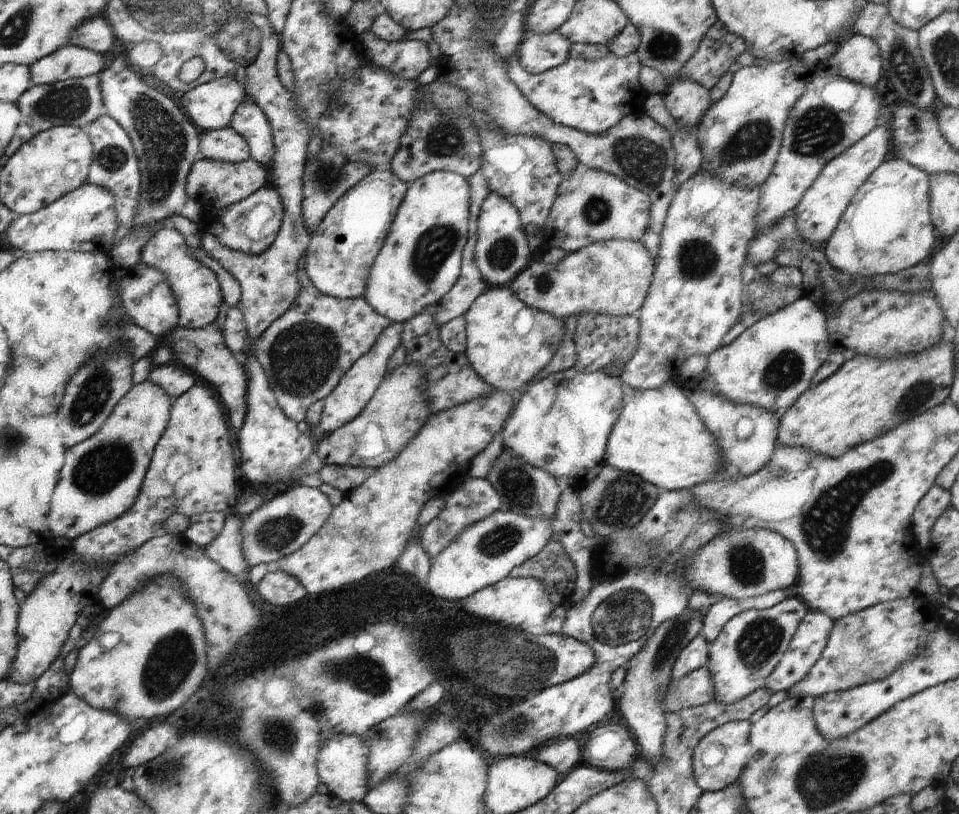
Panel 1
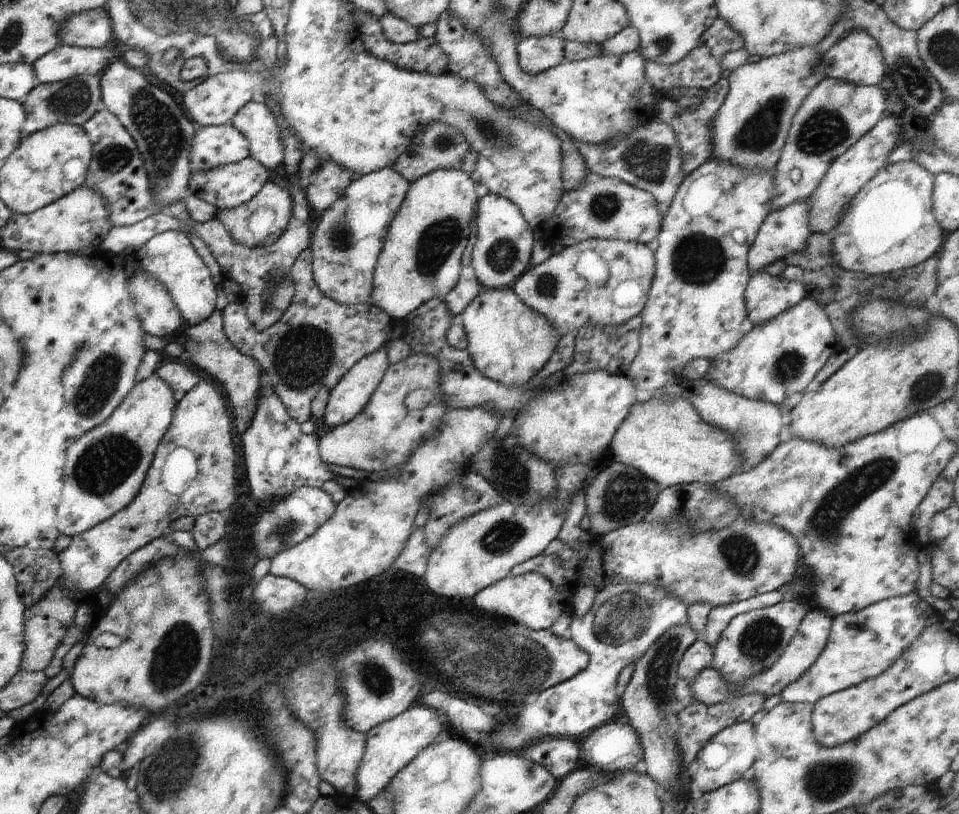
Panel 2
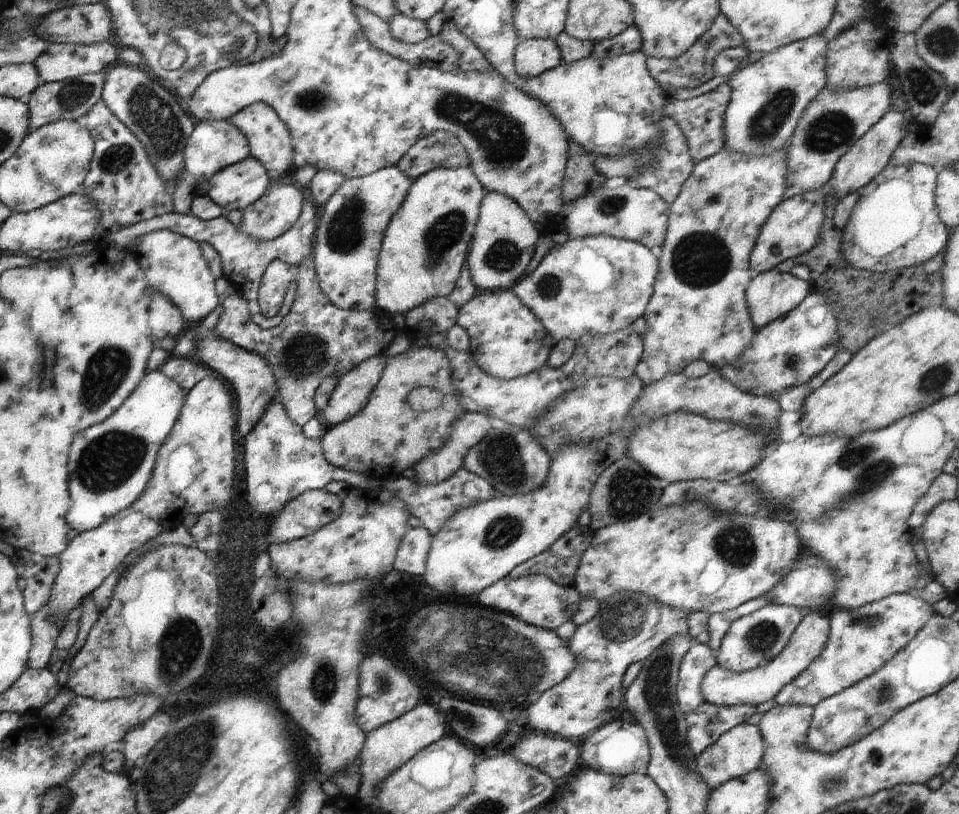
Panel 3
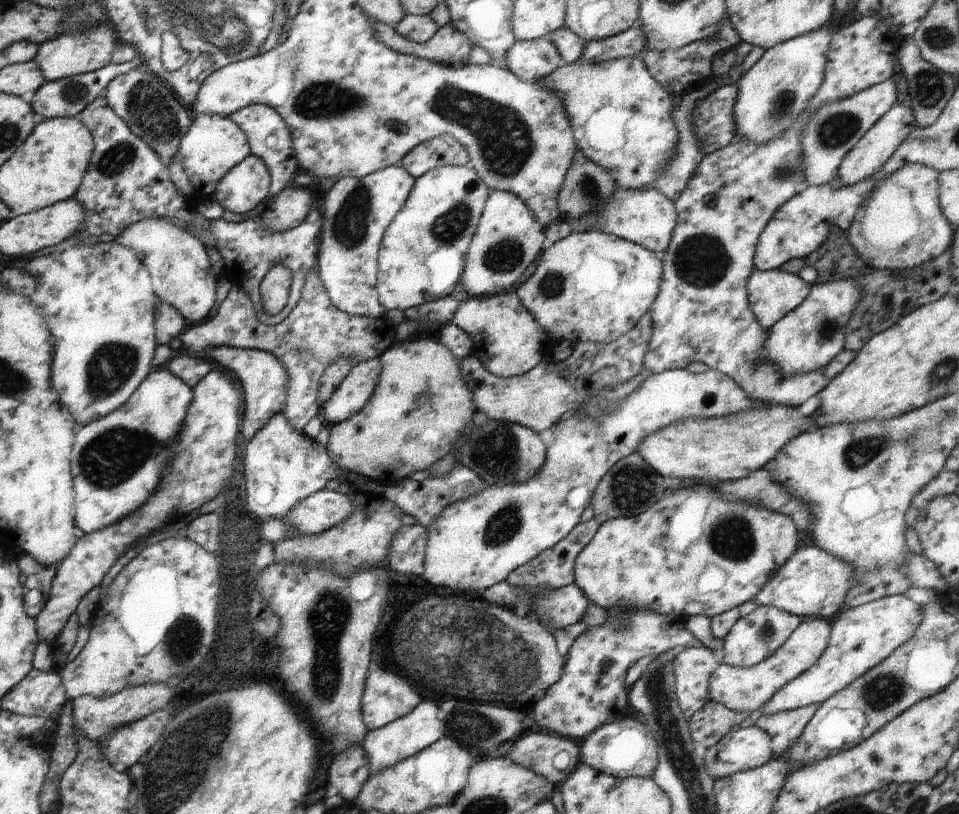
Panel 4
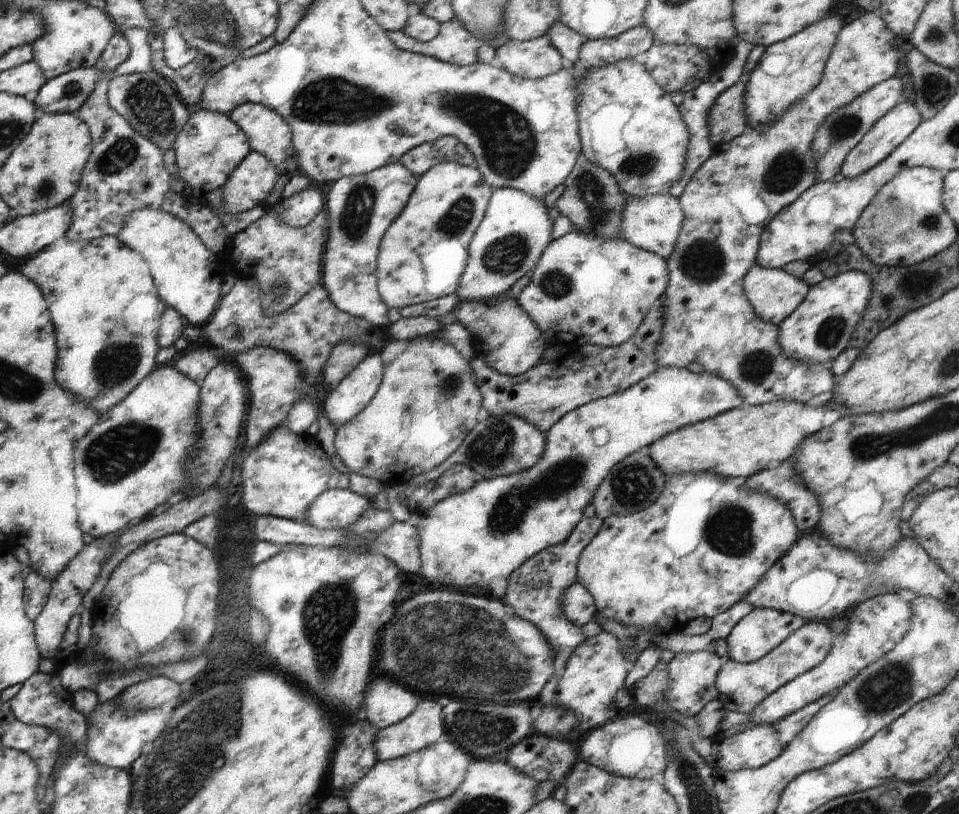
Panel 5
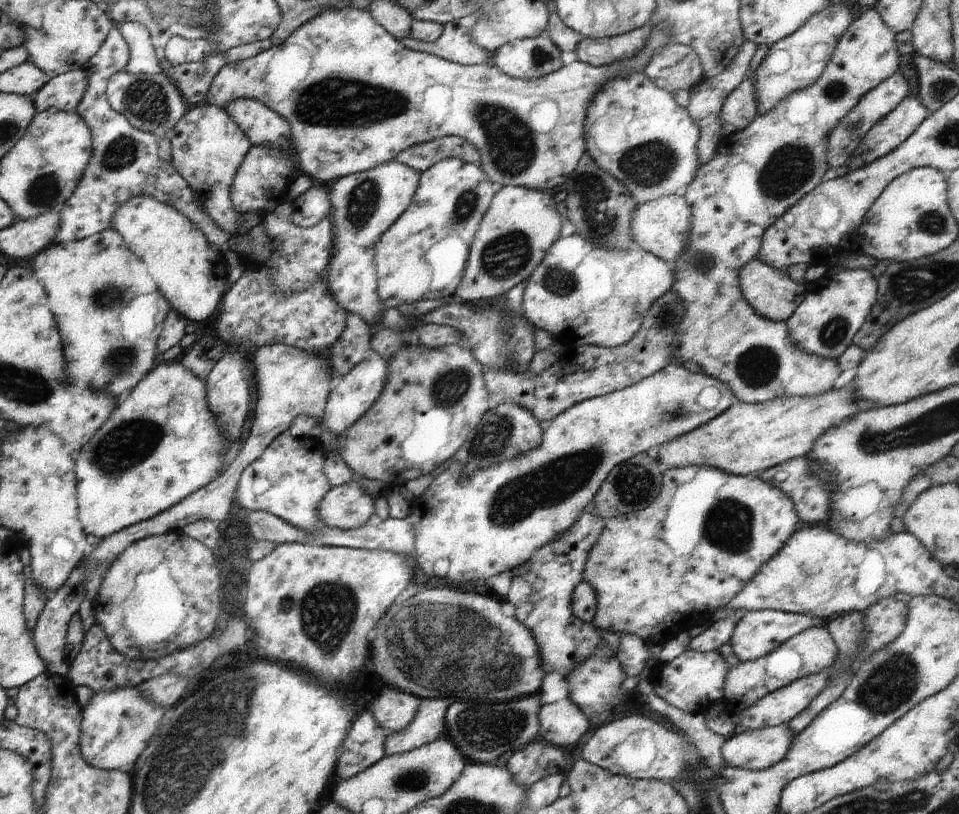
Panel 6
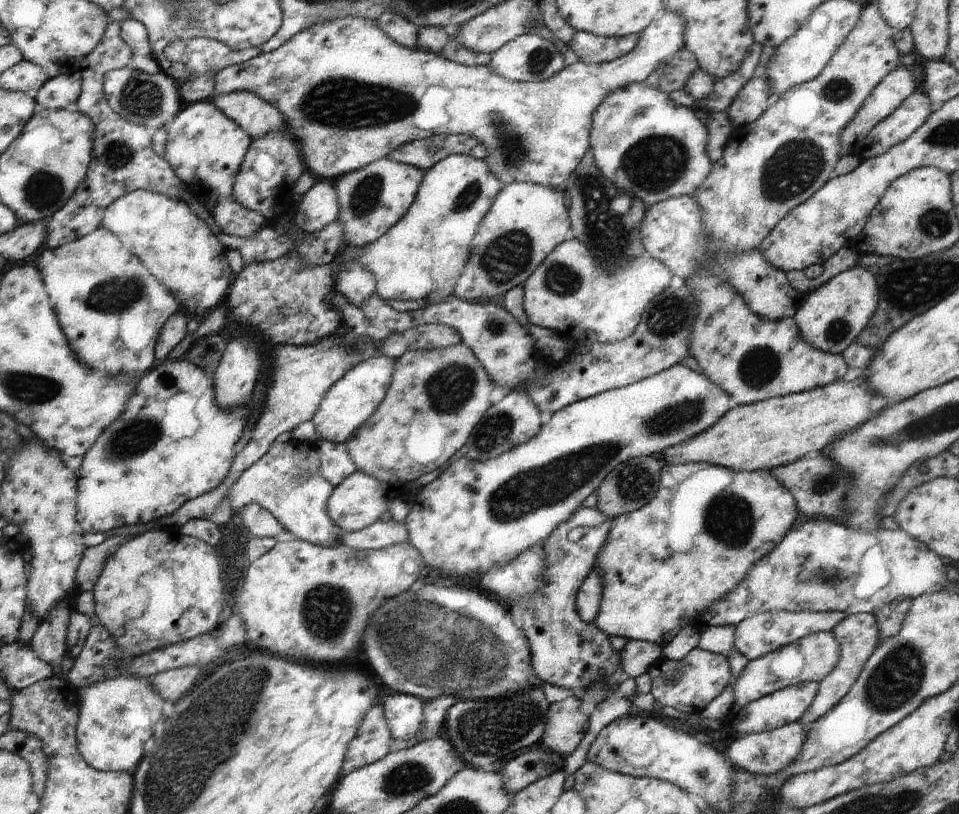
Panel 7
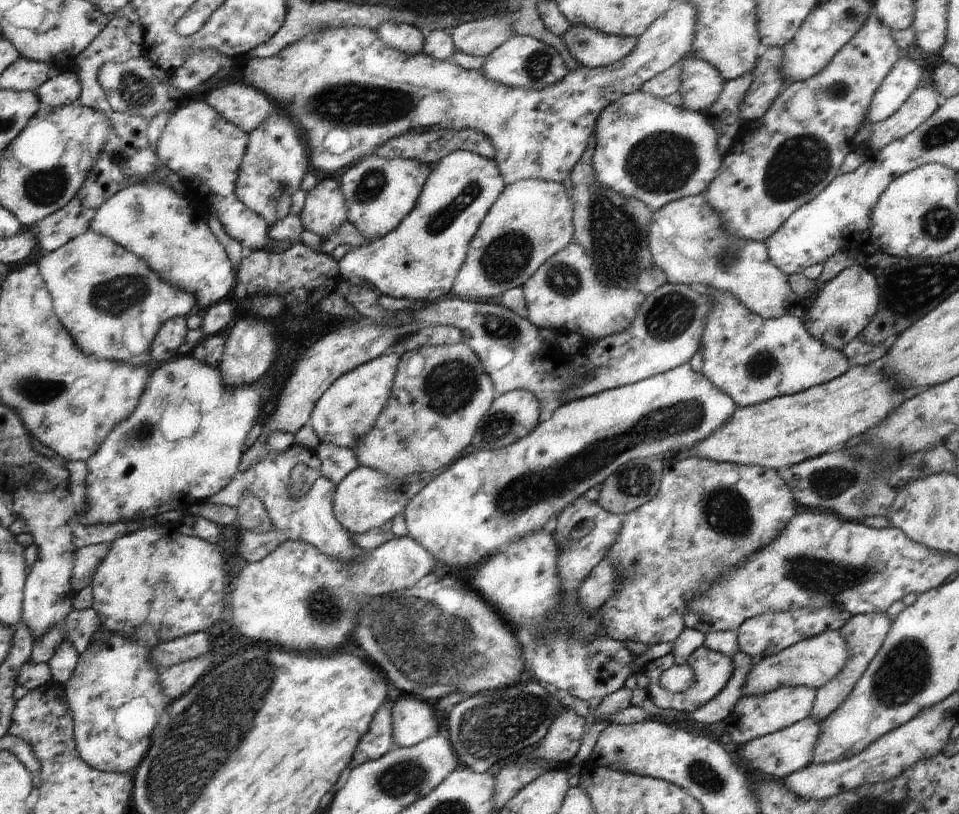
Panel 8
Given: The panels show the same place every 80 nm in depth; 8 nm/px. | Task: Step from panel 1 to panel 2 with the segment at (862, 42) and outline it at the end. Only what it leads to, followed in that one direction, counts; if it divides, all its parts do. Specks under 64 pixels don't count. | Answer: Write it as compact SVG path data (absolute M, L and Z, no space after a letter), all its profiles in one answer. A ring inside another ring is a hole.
M852 31L852 34L837 40L830 50L822 54L820 68L826 77L855 84L856 86L879 85L884 78L884 57L880 45L864 31Z

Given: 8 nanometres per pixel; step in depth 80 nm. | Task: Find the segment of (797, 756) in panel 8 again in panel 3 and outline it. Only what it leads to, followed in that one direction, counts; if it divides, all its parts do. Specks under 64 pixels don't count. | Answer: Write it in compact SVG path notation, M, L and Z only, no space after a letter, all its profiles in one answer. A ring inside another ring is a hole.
M749 723L737 724L727 730L715 742L712 748L706 748L697 755L696 768L704 784L713 791L729 780L744 776L760 766L763 761L763 738L759 728Z

